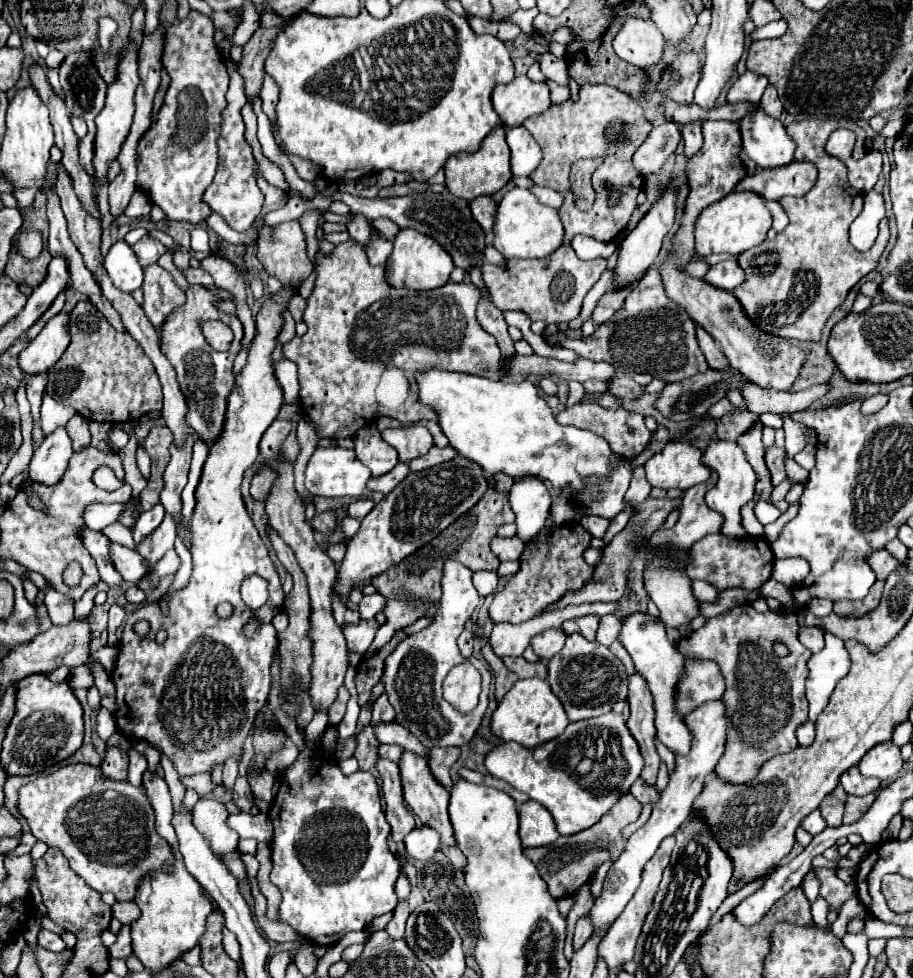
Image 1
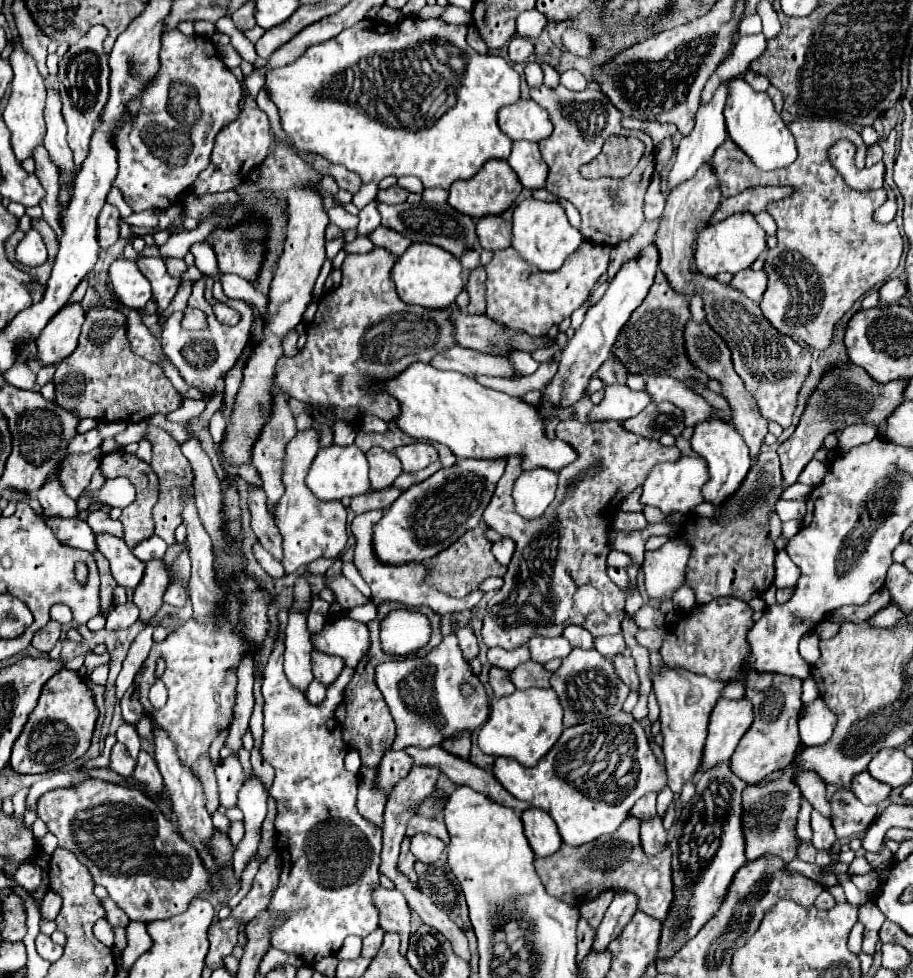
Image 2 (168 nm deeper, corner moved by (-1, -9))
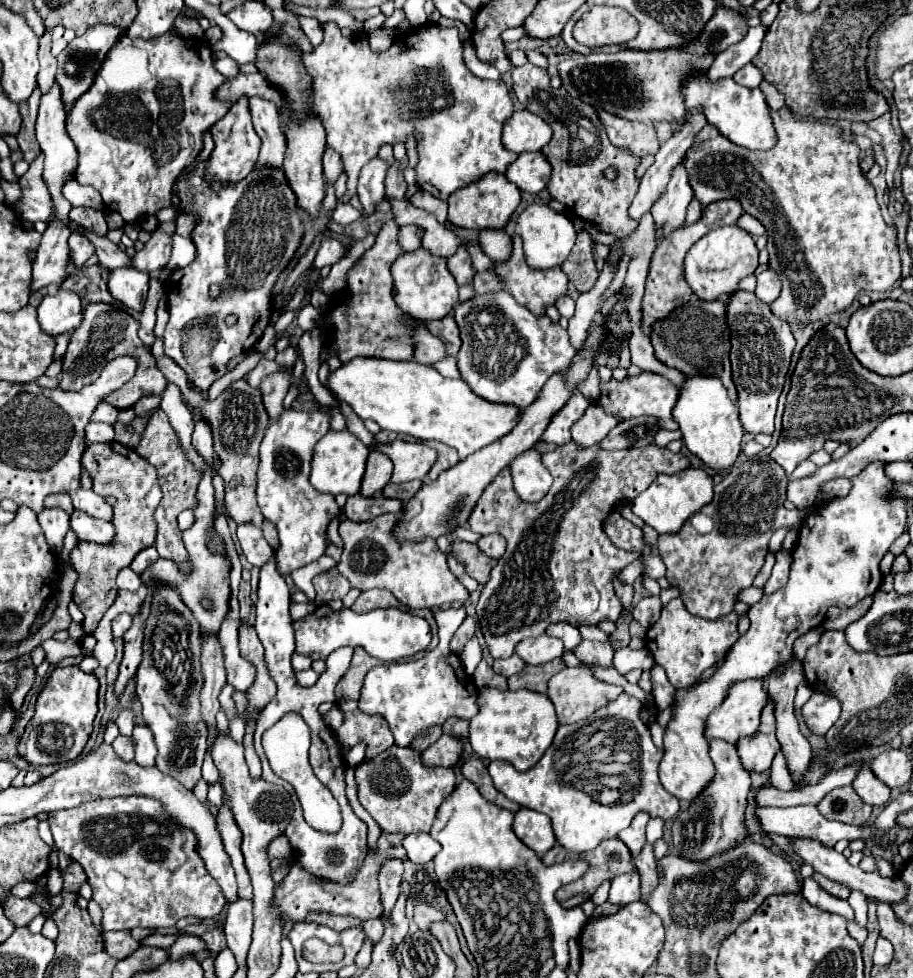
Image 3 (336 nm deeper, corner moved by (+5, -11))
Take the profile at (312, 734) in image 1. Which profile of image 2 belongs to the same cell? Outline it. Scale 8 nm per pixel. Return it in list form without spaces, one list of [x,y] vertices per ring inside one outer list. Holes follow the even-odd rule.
[[[312,680],[312,684],[306,688],[306,696],[312,700],[312,704],[320,704],[324,698],[324,692],[326,692],[326,686],[318,680]]]

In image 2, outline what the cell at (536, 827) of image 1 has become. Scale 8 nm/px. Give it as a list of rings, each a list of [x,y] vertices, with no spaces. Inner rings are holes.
[[[528,808],[522,812],[522,822],[524,822],[524,834],[536,856],[550,856],[562,846],[558,828],[548,812]]]

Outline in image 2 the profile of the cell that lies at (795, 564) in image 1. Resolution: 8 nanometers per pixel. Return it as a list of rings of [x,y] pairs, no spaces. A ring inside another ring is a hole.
[[[784,550],[776,552],[776,588],[794,586],[798,582],[798,566],[790,560]]]

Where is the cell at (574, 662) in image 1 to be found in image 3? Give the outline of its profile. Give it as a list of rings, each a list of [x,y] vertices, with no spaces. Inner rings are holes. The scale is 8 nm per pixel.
[[[576,666],[576,668],[564,668],[548,682],[548,698],[556,706],[558,724],[574,724],[584,718],[590,718],[596,710],[606,706],[608,702],[616,700],[622,694],[622,686],[610,686],[602,680],[598,680],[588,666]]]

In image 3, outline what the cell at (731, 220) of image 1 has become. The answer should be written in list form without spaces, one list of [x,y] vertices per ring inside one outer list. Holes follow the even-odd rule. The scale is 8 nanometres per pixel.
[[[736,224],[710,230],[688,250],[684,260],[686,282],[694,290],[694,294],[702,300],[716,300],[724,294],[728,296],[736,292],[738,280],[754,274],[756,266],[758,266],[758,250],[754,238]]]

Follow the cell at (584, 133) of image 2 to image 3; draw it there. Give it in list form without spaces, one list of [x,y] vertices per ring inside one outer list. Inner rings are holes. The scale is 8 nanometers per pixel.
[[[524,64],[512,70],[512,80],[514,94],[524,104],[524,108],[538,114],[554,130],[552,140],[542,148],[542,154],[552,166],[552,176],[546,188],[548,194],[568,206],[568,210],[572,210],[584,222],[596,224],[604,234],[620,240],[634,232],[638,222],[630,218],[628,208],[640,186],[640,180],[636,176],[640,158],[634,156],[628,148],[618,148],[608,140],[604,124],[594,106],[572,98],[564,88],[554,90],[550,86],[550,76],[544,68]],[[604,166],[616,166],[616,170],[620,170],[620,178],[616,178],[616,182],[608,182],[600,174]]]

